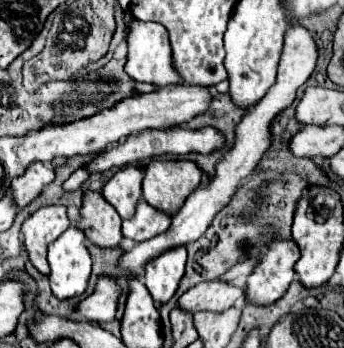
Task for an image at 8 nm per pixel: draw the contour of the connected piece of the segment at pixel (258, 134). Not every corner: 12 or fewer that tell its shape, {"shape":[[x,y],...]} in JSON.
{"shape":[[288,21],[278,81],[238,123],[214,177],[200,183],[150,241],[120,259],[136,271],[196,241],[272,143],[318,61],[312,33]]}

